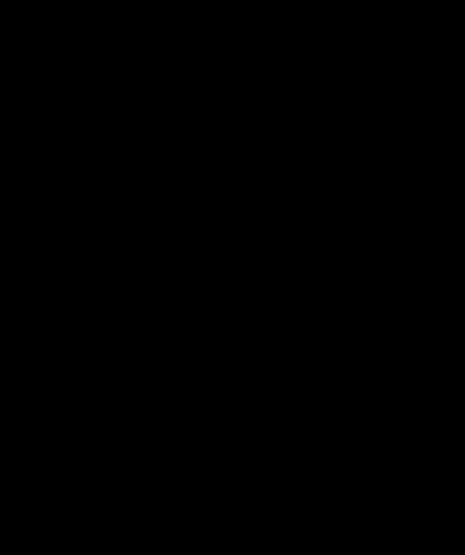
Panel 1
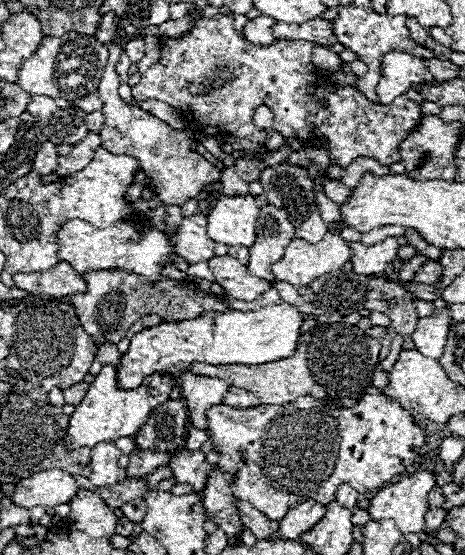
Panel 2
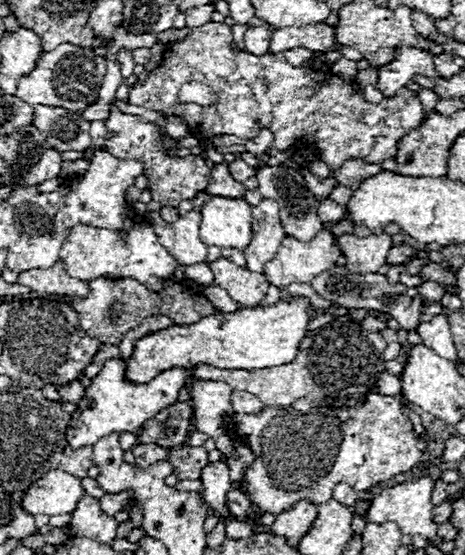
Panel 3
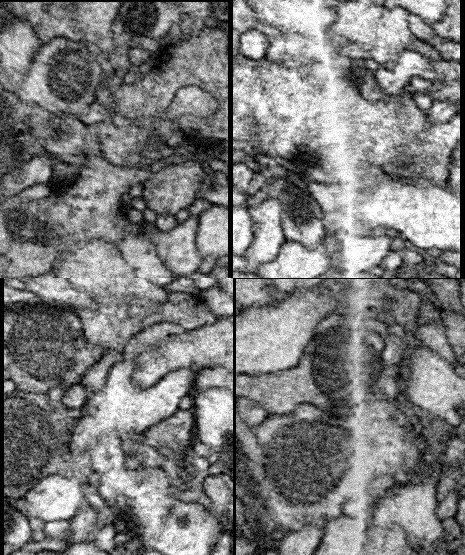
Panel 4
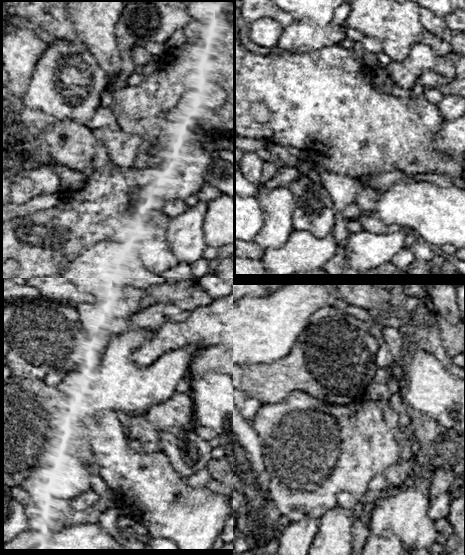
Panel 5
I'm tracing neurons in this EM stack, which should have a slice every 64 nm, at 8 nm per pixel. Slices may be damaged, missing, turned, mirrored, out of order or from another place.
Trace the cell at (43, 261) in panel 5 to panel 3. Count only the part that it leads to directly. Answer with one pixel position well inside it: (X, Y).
(33, 224)

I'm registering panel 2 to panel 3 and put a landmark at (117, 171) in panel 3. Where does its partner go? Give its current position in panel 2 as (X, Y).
(117, 168)

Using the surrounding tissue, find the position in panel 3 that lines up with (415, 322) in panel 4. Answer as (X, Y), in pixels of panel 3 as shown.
(416, 319)

